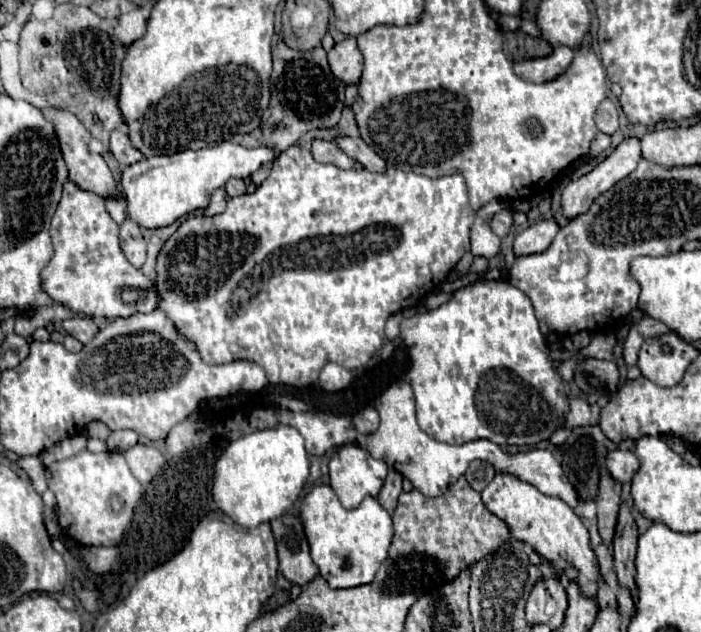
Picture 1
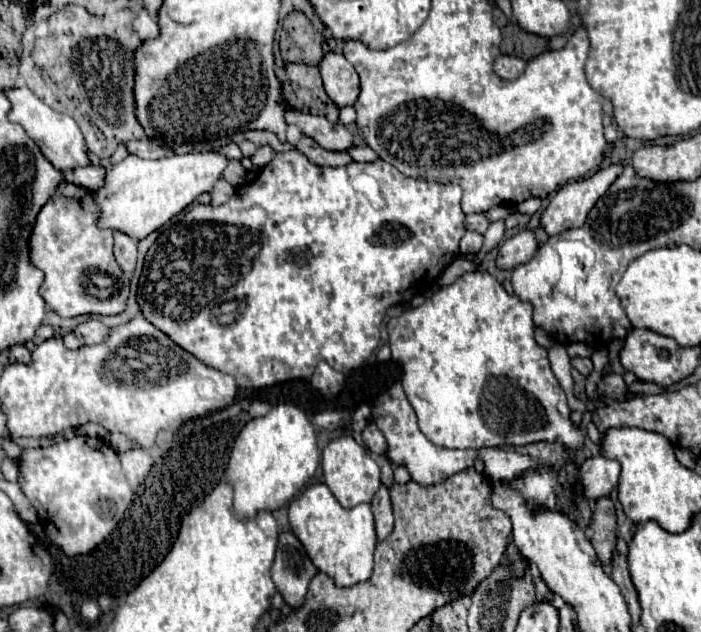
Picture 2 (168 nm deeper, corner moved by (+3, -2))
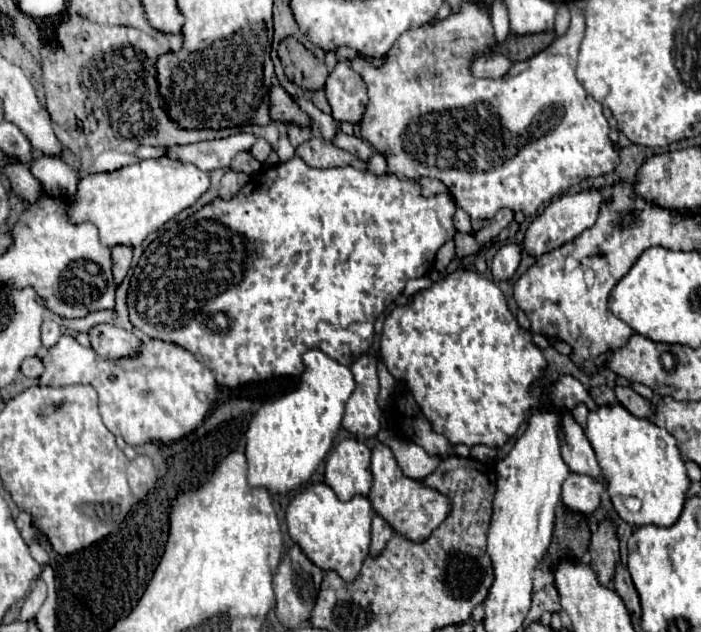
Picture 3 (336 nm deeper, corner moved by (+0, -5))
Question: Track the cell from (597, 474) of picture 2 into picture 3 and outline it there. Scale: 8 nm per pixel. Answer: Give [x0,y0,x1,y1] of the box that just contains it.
[561,473,607,513]

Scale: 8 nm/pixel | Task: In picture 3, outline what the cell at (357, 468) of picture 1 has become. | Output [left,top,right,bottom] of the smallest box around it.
[325,437,373,499]

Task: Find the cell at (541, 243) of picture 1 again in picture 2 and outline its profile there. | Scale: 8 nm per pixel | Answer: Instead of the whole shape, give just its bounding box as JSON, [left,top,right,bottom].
[496,230,538,270]

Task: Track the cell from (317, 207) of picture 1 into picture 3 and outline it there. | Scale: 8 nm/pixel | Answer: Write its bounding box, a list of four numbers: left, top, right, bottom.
[127,155,455,387]

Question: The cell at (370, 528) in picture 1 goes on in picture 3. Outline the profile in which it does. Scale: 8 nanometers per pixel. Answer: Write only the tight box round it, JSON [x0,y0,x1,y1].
[285,483,371,581]

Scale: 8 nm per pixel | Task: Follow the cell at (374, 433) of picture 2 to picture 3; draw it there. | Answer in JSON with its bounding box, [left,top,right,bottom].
[367,443,451,543]

